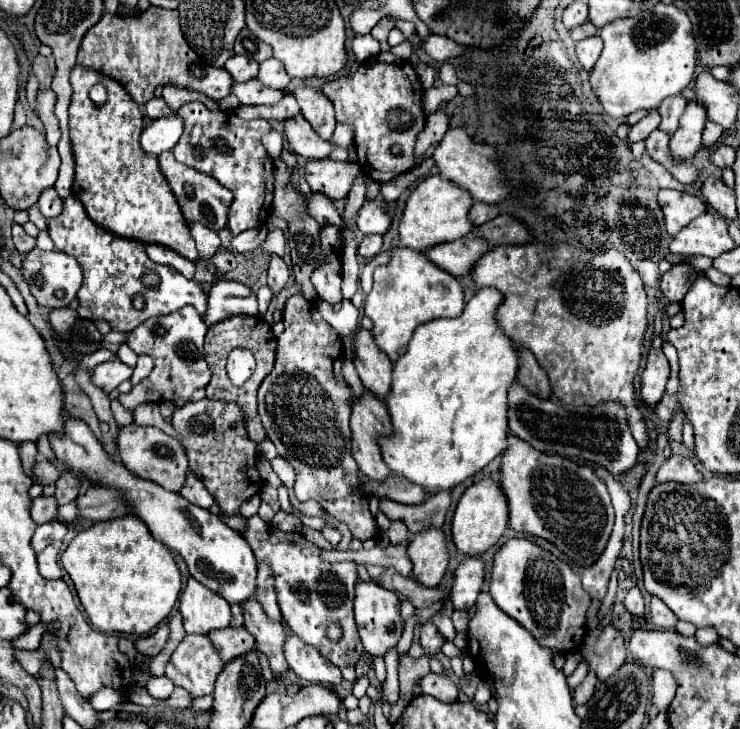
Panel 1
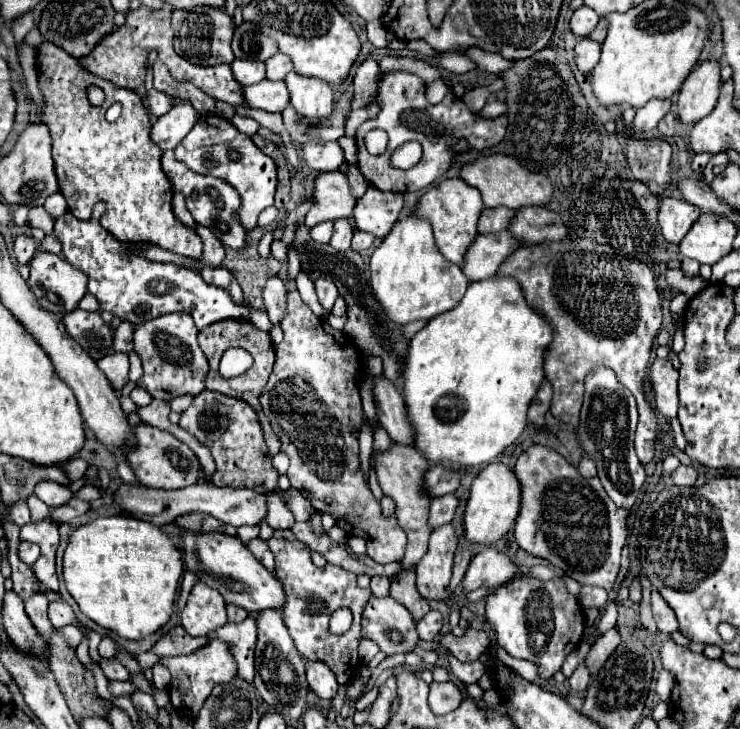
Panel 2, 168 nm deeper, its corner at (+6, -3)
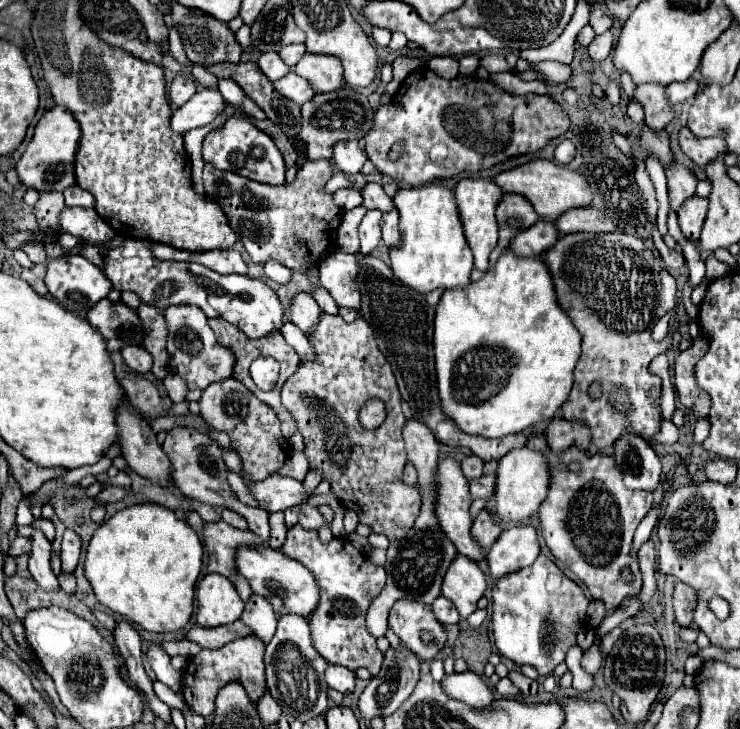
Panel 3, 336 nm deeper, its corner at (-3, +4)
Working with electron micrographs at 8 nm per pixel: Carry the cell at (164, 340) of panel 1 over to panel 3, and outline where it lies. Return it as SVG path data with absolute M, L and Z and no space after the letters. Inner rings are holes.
M173 306L165 310L165 324L169 330L167 352L169 352L169 368L181 376L189 390L205 390L213 382L223 382L231 378L231 364L235 364L229 350L221 348L215 340L207 324L207 316L203 316L201 308L195 306Z

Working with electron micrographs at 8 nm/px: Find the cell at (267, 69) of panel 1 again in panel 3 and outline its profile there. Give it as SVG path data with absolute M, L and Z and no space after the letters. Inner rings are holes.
M289 44L289 46L283 46L283 48L279 50L281 60L283 60L289 68L295 68L295 64L301 60L303 54L305 54L305 44Z

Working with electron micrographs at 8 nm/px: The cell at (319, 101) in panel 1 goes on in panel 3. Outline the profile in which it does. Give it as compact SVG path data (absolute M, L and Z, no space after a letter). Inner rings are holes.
M305 52L305 56L295 66L295 72L313 86L315 94L333 92L343 86L343 66L339 60L335 60L335 56Z

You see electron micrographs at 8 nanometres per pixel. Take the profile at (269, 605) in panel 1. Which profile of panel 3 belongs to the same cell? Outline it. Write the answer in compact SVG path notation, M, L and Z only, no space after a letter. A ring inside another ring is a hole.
M173 428L171 432L167 432L167 438L163 442L163 452L169 456L169 462L171 462L171 486L173 488L177 488L187 498L239 512L249 522L249 530L255 532L263 542L269 542L269 536L271 536L269 514L263 512L263 508L251 508L235 500L235 494L227 484L227 466L221 460L221 450L209 436L201 434L195 428Z

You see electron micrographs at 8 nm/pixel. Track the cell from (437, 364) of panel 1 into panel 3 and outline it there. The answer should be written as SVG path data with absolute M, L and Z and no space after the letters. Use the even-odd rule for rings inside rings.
M503 252L499 260L483 274L481 280L471 282L471 288L467 292L443 292L437 312L435 312L435 332L433 332L433 348L435 348L435 372L437 372L437 390L439 390L439 406L445 416L455 420L455 424L467 432L467 434L477 434L485 438L501 438L509 434L519 434L525 428L551 420L555 410L567 400L571 386L573 386L573 368L575 362L579 360L581 354L581 336L571 324L563 312L559 312L559 304L555 304L555 290L551 288L551 276L547 272L547 266L543 264L541 258L515 258L511 252Z

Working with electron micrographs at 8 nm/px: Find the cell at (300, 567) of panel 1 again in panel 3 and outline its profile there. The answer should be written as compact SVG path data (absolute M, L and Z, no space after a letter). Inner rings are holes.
M295 524L287 530L281 552L309 568L317 580L319 604L307 618L315 650L329 664L341 664L351 672L357 668L367 668L371 674L377 674L381 670L383 654L377 650L375 638L367 632L363 616L367 604L371 604L371 600L383 590L387 578L385 570L373 564L363 552L353 548L347 538L333 538L329 544L321 544L317 532L305 530L301 524Z

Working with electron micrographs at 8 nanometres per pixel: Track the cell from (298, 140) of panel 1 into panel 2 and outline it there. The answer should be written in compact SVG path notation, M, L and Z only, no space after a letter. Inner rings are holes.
M324 141L306 143L302 147L302 157L310 169L316 169L320 173L322 171L338 171L346 163L344 151L336 141L334 143L324 143Z

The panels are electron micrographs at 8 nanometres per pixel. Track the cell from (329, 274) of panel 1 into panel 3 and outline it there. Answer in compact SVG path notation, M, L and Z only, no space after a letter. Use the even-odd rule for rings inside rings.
M333 250L327 260L319 264L321 284L333 296L337 306L359 310L359 288L357 288L357 260L353 254Z

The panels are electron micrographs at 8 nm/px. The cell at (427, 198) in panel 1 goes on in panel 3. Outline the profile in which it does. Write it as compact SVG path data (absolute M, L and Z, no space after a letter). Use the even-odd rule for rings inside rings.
M465 178L465 180L459 180L455 186L455 202L457 202L459 218L461 218L461 224L465 230L465 238L475 256L475 268L481 272L485 272L489 268L489 254L497 246L495 206L501 200L501 196L503 196L501 188L493 180L485 180L485 178L475 178L475 180Z

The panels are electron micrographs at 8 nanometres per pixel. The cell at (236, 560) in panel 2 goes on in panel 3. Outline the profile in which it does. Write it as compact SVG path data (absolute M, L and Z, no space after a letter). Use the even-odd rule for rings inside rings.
M265 544L245 546L245 550L235 548L235 566L237 572L249 582L251 590L269 600L277 614L299 614L307 618L315 610L315 604L319 600L315 578L311 578L311 572L303 564L287 558L281 550L273 550Z

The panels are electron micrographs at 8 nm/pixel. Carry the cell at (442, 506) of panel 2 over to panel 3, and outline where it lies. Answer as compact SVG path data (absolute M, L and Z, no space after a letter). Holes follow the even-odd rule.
M489 474L489 476L481 476L481 478L477 478L477 480L471 480L471 482L469 482L471 500L491 498L493 488L495 488L495 474Z

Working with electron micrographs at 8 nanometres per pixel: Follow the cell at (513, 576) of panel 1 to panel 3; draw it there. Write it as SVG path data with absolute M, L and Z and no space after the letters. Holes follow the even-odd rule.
M541 554L531 566L497 580L491 616L495 644L515 664L529 664L539 676L549 676L557 664L565 662L567 650L577 644L577 634L587 622L587 604L583 590Z

